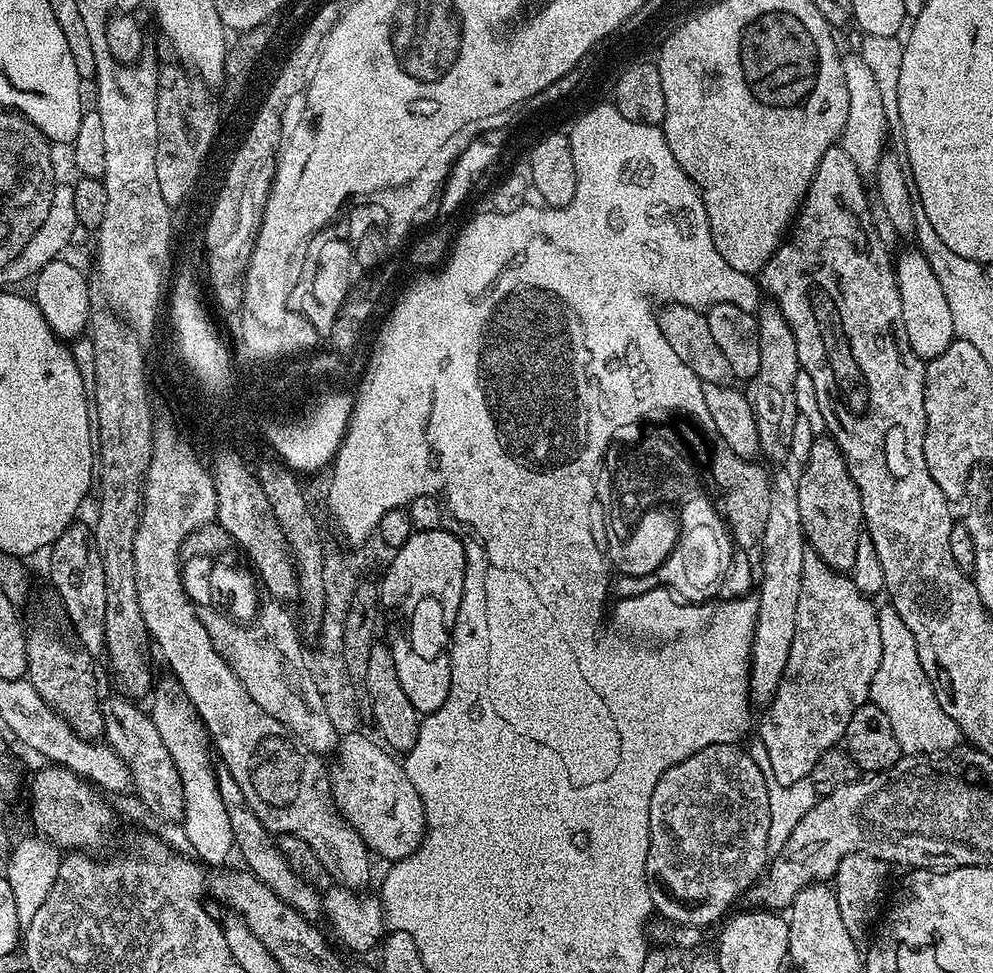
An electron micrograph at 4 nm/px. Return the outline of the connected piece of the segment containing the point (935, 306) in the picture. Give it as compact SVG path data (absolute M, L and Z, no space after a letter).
M912 246L894 260L898 298L902 298L902 326L906 326L906 334L910 342L910 350L918 354L922 361L938 358L957 339L954 330L953 315L950 314L949 303L945 292L938 282L938 275L930 266L919 247Z

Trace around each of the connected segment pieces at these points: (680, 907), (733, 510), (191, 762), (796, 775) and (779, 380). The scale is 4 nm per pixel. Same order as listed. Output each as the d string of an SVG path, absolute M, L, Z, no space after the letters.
M715 744L698 750L690 758L670 766L650 798L650 850L646 850L646 882L653 909L676 926L707 929L707 924L723 921L728 907L747 893L765 875L770 860L769 777L758 770L747 747L740 744Z
M718 447L716 453L712 456L712 476L716 479L716 484L725 492L724 504L722 503L722 512L727 517L726 523L729 532L732 534L732 543L737 549L752 548L759 549L760 539L766 526L766 517L770 515L770 482L760 468L755 468L751 459L740 459L728 447Z
M175 687L160 688L154 692L156 705L150 708L154 726L158 726L158 734L162 734L162 743L170 750L170 758L178 770L178 778L182 784L184 799L184 819L182 821L186 835L192 847L191 855L201 865L220 864L228 855L233 855L232 831L230 818L226 815L226 805L222 802L222 794L218 794L218 778L214 752L210 747L210 737L199 714Z
M805 551L802 562L802 594L798 598L798 610L796 611L796 629L794 630L794 642L790 646L790 658L786 658L786 670L782 674L782 682L774 694L774 698L763 709L764 717L760 720L760 732L758 738L762 746L766 746L766 751L770 754L770 776L775 783L782 786L797 784L808 778L810 770L814 770L814 762L826 754L826 750L837 747L843 741L846 734L846 726L850 726L850 718L854 718L854 710L858 710L862 705L869 703L868 695L870 686L874 682L874 670L878 670L878 662L882 662L882 633L878 631L878 608L869 597L863 596L854 586L851 575L843 572L835 572L821 556L815 552Z
M774 302L759 305L756 324L760 327L758 351L762 366L758 366L758 374L754 374L754 378L747 381L746 395L757 420L760 452L772 460L783 461L793 441L795 420L800 416L798 406L794 402L794 381L798 379L801 371L798 362L798 342L794 342L794 330L790 330L782 310Z

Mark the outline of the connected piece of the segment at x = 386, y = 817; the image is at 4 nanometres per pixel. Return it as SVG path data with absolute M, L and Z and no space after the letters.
M345 731L339 737L334 752L336 765L330 768L332 803L344 821L358 830L369 853L395 862L414 854L424 840L424 833L429 831L422 798L418 798L418 790L406 778L403 763L383 743L372 741L361 732Z

